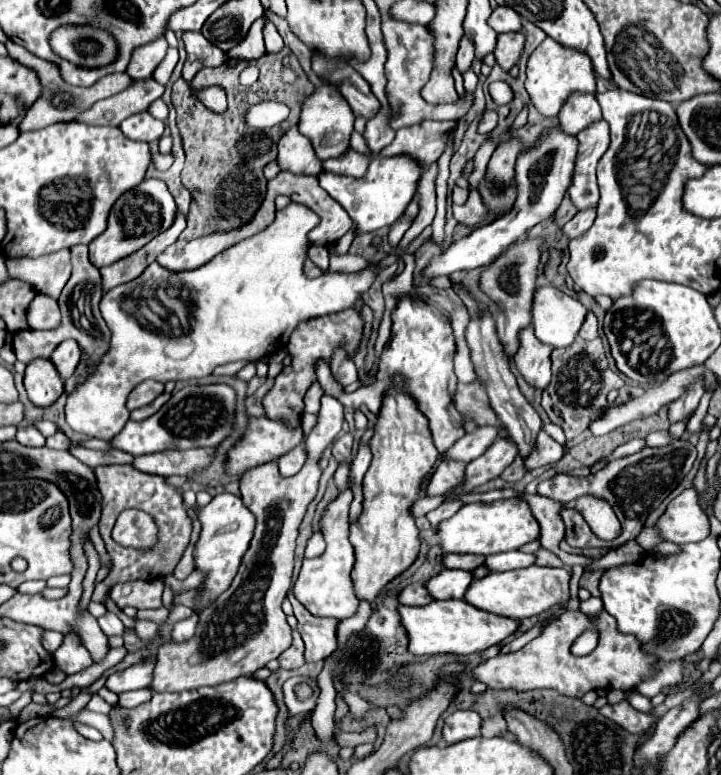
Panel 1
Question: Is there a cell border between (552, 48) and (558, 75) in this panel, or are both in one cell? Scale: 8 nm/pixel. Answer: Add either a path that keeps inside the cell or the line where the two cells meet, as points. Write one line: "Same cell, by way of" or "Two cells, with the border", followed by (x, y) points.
Same cell, by way of (553, 62)

